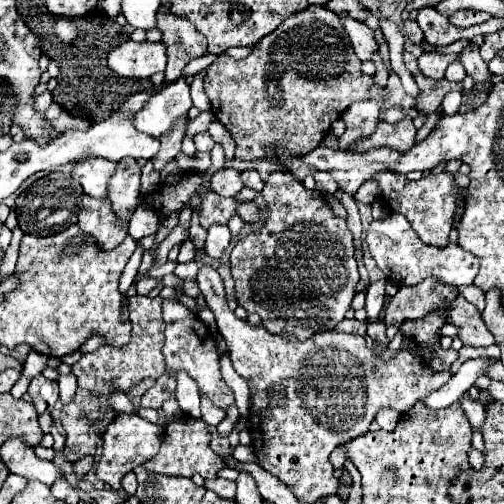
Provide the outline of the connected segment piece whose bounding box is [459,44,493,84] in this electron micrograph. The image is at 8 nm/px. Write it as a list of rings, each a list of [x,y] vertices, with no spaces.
[[[471,44],[459,54],[459,60],[461,64],[465,66],[467,74],[475,80],[475,84],[481,84],[481,82],[491,82],[491,72],[487,68],[487,62],[483,62],[483,58],[479,56],[479,50],[473,48]]]

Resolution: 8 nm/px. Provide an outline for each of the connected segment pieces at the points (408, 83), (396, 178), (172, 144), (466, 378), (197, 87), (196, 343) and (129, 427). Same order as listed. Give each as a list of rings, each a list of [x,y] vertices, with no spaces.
[[[381,20],[381,32],[389,44],[390,61],[394,73],[401,78],[405,92],[411,96],[417,96],[417,84],[403,62],[403,40],[405,38],[401,36],[399,26],[391,20]]]
[[[379,172],[375,174],[375,180],[381,186],[381,200],[391,212],[403,214],[411,228],[417,232],[417,236],[431,246],[447,246],[449,232],[453,226],[453,214],[457,208],[457,192],[453,190],[453,176],[447,172],[441,174],[429,174],[427,178],[421,178],[419,182],[407,180],[403,174],[393,172]]]
[[[186,113],[177,119],[171,130],[171,134],[163,134],[163,138],[161,138],[161,144],[163,144],[163,146],[161,146],[159,154],[151,160],[157,172],[161,172],[161,170],[165,168],[165,164],[167,164],[171,158],[175,158],[177,152],[180,152],[182,140],[186,133],[186,123],[188,123],[188,121],[189,117]]]
[[[487,358],[467,360],[443,388],[439,388],[437,392],[431,392],[427,398],[423,398],[423,402],[429,408],[445,408],[445,406],[457,402],[471,388],[473,380],[477,380],[477,376],[481,376],[483,370],[487,370],[487,366],[491,366],[489,362],[491,360],[487,360]]]
[[[199,70],[199,72],[193,76],[193,82],[191,82],[190,85],[190,95],[193,106],[201,112],[211,109],[211,102],[204,91],[203,78],[205,78],[205,70]]]
[[[165,300],[163,302],[163,320],[167,322],[167,328],[165,328],[165,346],[163,346],[167,370],[157,380],[157,384],[151,390],[145,392],[145,396],[141,400],[141,406],[159,408],[165,400],[171,400],[173,398],[173,392],[175,392],[175,374],[179,370],[185,370],[197,382],[197,386],[213,400],[215,406],[229,408],[235,402],[235,398],[233,398],[233,392],[229,390],[229,386],[221,378],[221,372],[219,372],[219,356],[215,352],[211,332],[197,318],[197,314],[193,314],[189,308],[185,308],[179,302],[171,302],[171,300]]]
[[[119,414],[107,428],[103,436],[103,456],[95,466],[97,476],[111,486],[111,490],[123,490],[121,488],[121,478],[123,474],[131,472],[135,466],[141,466],[149,458],[153,458],[163,442],[163,430],[157,424],[151,424],[143,420],[141,416],[129,416],[129,414]]]

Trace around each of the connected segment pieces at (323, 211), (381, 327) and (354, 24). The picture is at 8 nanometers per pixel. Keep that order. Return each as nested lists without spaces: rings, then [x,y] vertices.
[[[273,172],[265,182],[261,192],[265,196],[269,218],[265,228],[249,234],[245,240],[237,242],[231,250],[231,274],[235,278],[237,302],[247,312],[255,312],[261,316],[263,326],[271,334],[289,332],[299,340],[307,340],[317,332],[325,332],[335,328],[345,312],[351,308],[351,300],[355,296],[355,286],[359,282],[353,236],[347,228],[347,222],[335,218],[331,210],[311,196],[311,192],[295,180],[291,172]]]
[[[375,322],[375,324],[369,324],[367,326],[367,334],[377,342],[377,344],[389,344],[387,336],[385,336],[385,324],[383,322]]]
[[[341,18],[341,20],[345,24],[345,30],[351,38],[351,44],[353,44],[359,60],[361,62],[371,60],[371,56],[379,50],[379,44],[375,40],[375,32],[369,26],[365,26],[363,22],[357,22],[357,20],[351,20],[351,18]]]

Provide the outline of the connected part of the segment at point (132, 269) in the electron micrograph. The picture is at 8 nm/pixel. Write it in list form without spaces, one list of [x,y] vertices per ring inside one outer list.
[[[137,248],[137,250],[133,252],[133,258],[127,262],[127,266],[125,266],[123,274],[121,274],[119,290],[123,292],[123,312],[125,312],[125,316],[129,316],[129,314],[127,314],[127,296],[125,296],[125,292],[127,292],[127,288],[133,284],[133,278],[135,278],[135,274],[137,274],[137,270],[139,270],[139,264],[141,264],[141,256],[143,256],[143,250]]]

